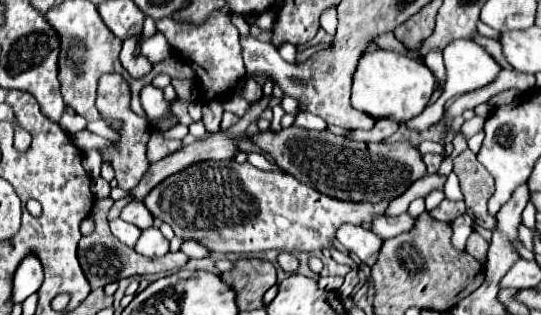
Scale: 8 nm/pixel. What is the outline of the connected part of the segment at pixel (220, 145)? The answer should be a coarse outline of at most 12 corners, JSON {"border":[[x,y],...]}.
{"border":[[224,133],[186,145],[152,163],[132,189],[142,201],[162,179],[208,159],[232,159],[234,141]]}

